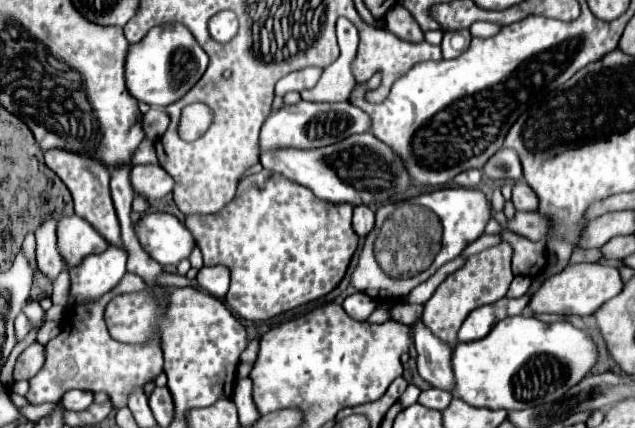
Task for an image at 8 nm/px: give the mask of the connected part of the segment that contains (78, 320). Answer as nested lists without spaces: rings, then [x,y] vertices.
[[[125,273],[125,277],[103,297],[93,299],[91,303],[79,303],[71,309],[65,309],[61,319],[61,333],[53,337],[45,345],[45,365],[41,371],[29,379],[29,391],[25,399],[33,405],[39,403],[57,403],[65,391],[69,389],[85,389],[91,393],[103,391],[111,395],[111,403],[115,409],[121,409],[127,405],[127,399],[135,387],[143,387],[145,383],[153,381],[163,371],[163,353],[159,347],[159,335],[157,330],[149,343],[145,345],[127,345],[117,343],[111,339],[107,325],[103,321],[105,305],[123,293],[141,291],[145,287],[143,279],[139,279],[133,273]]]

